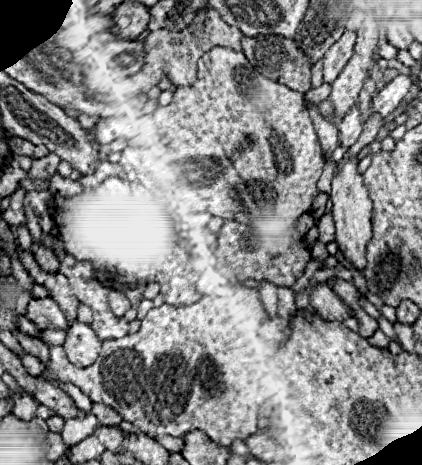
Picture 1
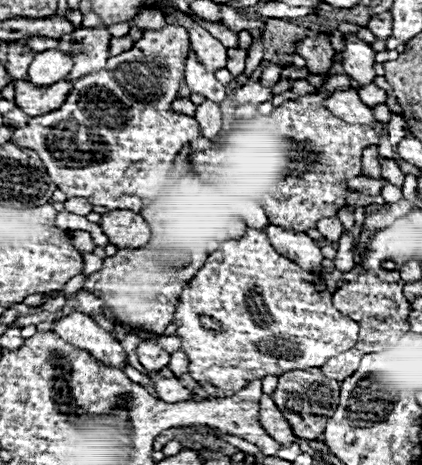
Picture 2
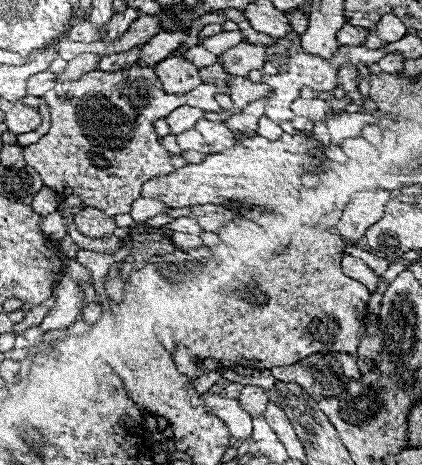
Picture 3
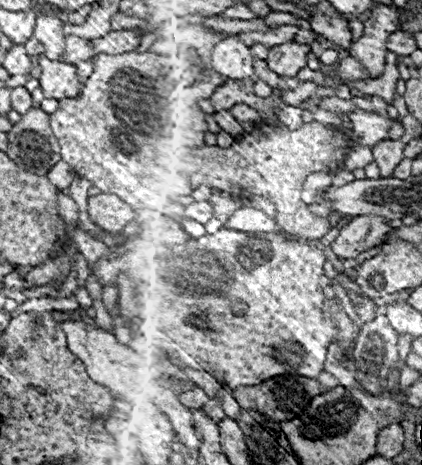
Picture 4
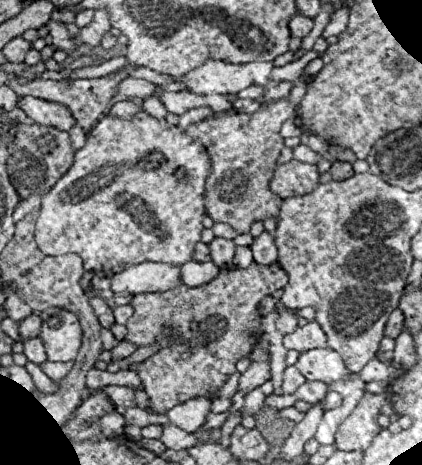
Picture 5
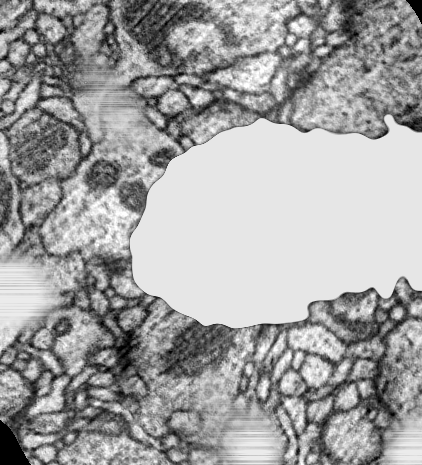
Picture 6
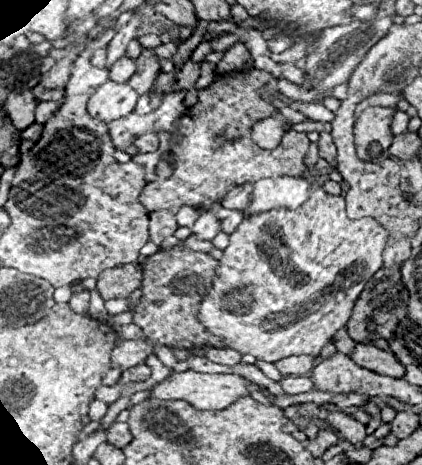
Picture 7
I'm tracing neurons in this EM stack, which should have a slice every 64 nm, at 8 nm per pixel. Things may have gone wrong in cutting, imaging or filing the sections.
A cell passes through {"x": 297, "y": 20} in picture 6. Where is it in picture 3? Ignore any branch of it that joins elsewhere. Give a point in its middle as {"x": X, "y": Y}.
{"x": 9, "y": 370}

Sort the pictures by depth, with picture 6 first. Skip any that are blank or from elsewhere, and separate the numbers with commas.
6, 2, 5, 7, 1, 4, 3

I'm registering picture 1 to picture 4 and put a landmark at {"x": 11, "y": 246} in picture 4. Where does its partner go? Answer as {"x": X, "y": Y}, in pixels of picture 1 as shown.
{"x": 352, "y": 354}

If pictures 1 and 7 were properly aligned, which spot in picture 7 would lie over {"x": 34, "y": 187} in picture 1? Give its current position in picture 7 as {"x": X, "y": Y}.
{"x": 260, "y": 57}

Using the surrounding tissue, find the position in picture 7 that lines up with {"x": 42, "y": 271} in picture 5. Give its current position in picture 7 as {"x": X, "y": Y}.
{"x": 384, "y": 199}

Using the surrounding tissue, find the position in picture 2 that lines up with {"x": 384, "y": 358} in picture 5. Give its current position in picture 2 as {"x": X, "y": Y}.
{"x": 152, "y": 20}

